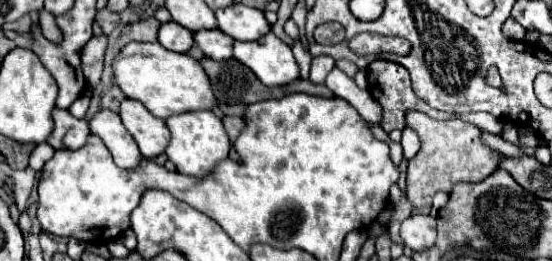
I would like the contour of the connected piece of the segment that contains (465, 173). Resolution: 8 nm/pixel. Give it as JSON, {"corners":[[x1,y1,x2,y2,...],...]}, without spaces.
{"corners":[[408,112,408,126,414,128,422,140,420,152,408,162,406,196,412,206,432,206,432,198,438,190,450,192,456,182,480,182,498,168,500,154,480,142,480,130,474,124,462,120,438,122,422,112]]}

